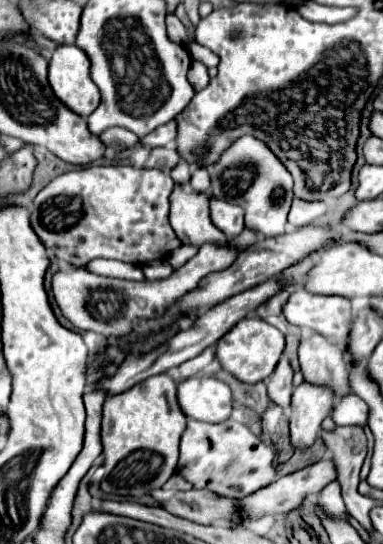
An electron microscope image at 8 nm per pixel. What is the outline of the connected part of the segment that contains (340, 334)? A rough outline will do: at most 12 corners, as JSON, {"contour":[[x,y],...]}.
{"contour":[[294,291],[282,307],[288,323],[340,345],[350,333],[350,301]]}

